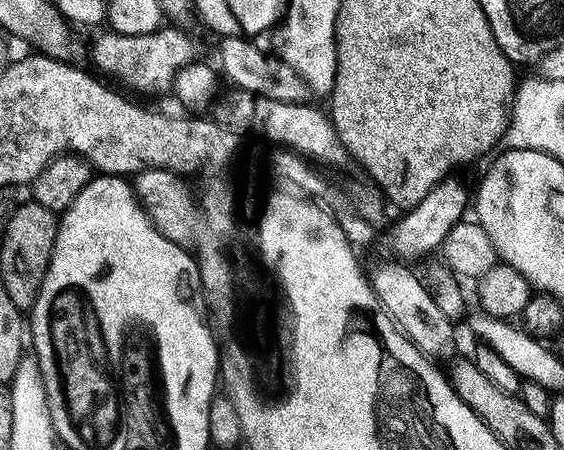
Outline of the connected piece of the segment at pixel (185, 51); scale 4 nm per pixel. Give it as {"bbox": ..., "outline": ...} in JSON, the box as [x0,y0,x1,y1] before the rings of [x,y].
{"bbox":[91,24,195,96],"outline":[[[163,24],[159,29],[142,35],[123,35],[101,30],[94,42],[91,54],[94,62],[115,78],[125,78],[129,89],[149,96],[167,95],[174,89],[175,75],[180,68],[195,59],[195,46],[184,29],[173,24]]]}

